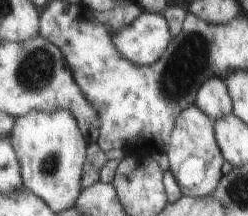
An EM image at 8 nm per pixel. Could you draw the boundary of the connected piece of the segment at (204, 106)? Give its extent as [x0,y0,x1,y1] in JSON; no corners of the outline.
[194,78,232,120]

